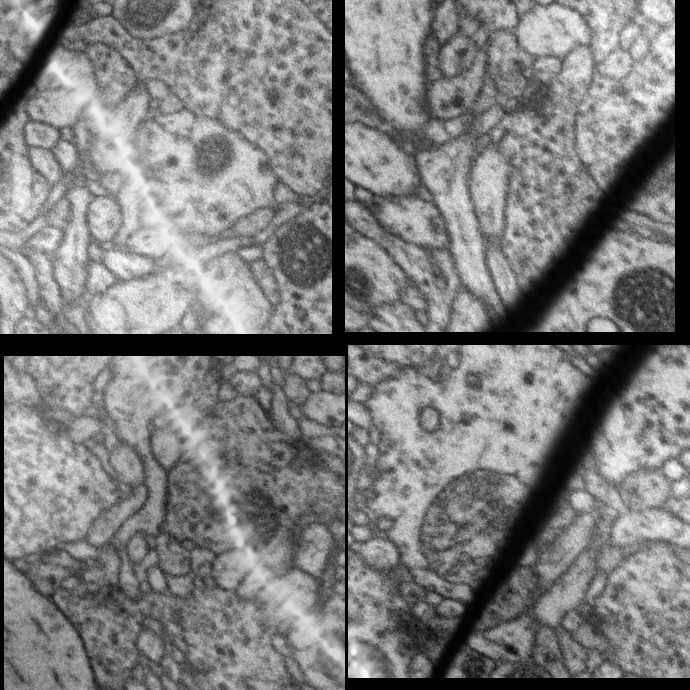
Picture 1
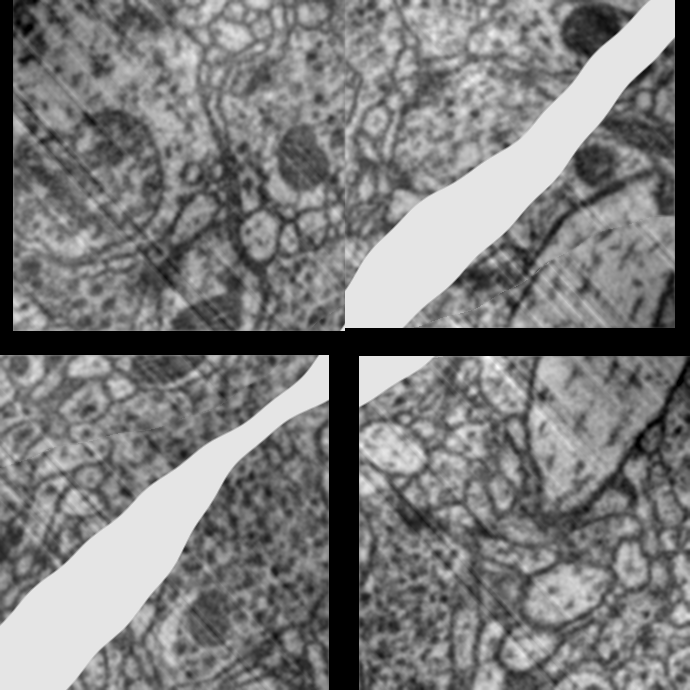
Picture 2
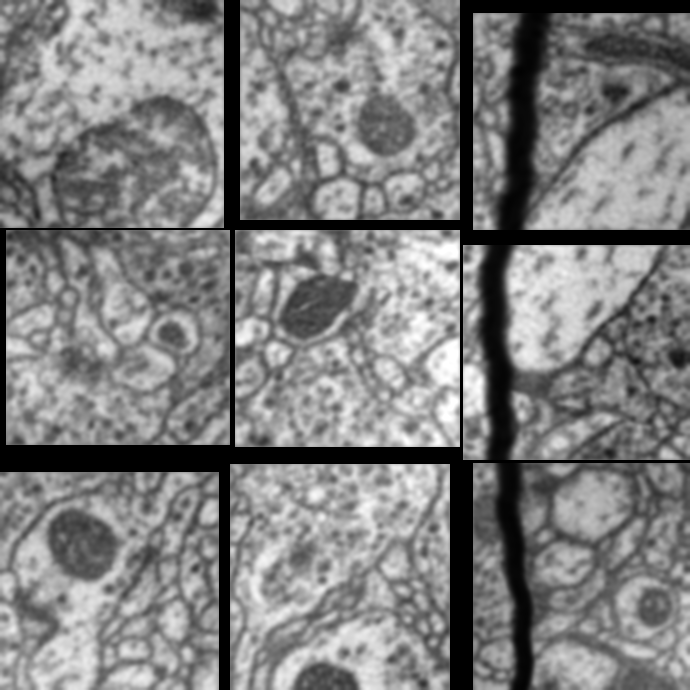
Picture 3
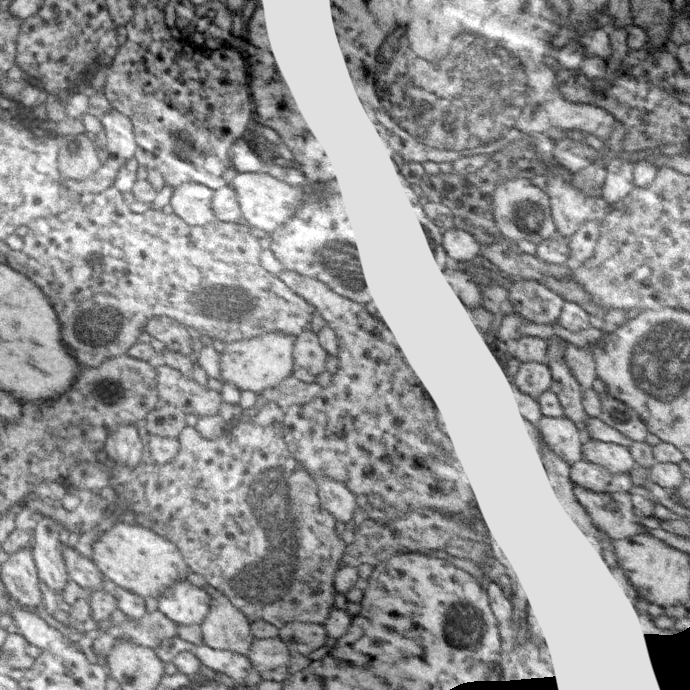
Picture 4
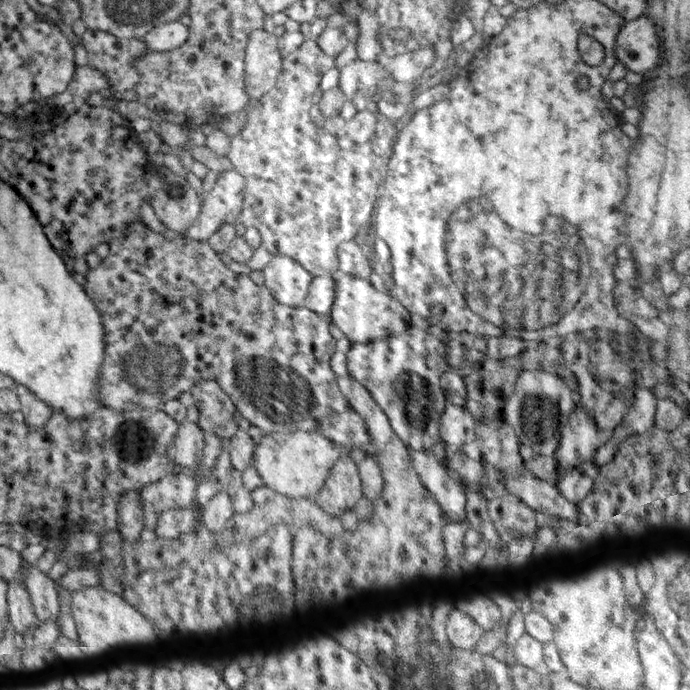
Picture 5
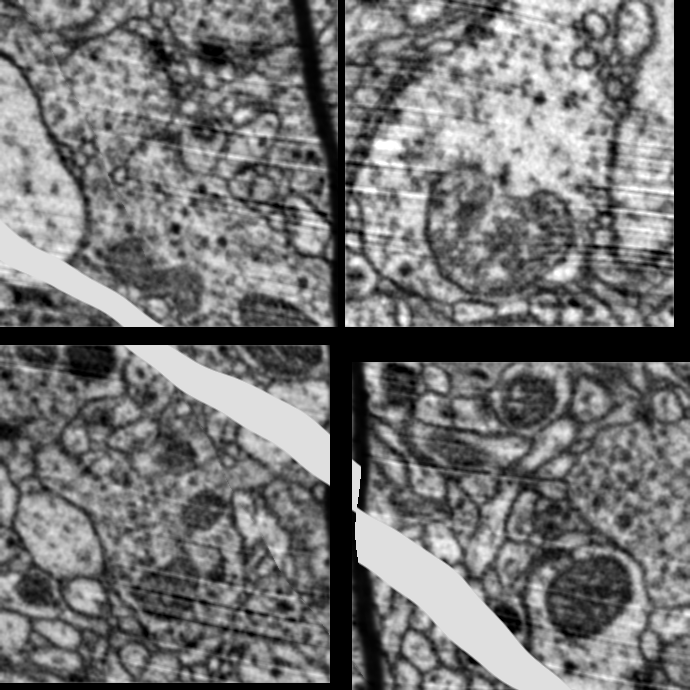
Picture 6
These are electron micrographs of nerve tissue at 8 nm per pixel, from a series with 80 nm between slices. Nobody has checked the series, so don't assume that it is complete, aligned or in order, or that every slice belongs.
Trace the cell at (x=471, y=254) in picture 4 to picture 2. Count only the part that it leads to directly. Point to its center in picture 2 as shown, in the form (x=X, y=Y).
(x=93, y=366)

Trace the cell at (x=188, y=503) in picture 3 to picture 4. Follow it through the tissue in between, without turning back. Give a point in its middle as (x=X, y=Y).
(x=581, y=362)

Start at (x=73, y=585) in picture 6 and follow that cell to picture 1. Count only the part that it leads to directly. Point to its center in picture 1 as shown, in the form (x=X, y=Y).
(x=413, y=219)

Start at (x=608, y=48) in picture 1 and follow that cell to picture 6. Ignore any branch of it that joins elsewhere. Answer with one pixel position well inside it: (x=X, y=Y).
(x=179, y=247)

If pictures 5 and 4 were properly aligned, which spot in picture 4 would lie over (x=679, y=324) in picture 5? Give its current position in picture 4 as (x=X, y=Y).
(x=631, y=91)

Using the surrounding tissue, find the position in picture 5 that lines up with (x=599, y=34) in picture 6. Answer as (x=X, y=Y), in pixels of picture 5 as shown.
(x=595, y=57)

